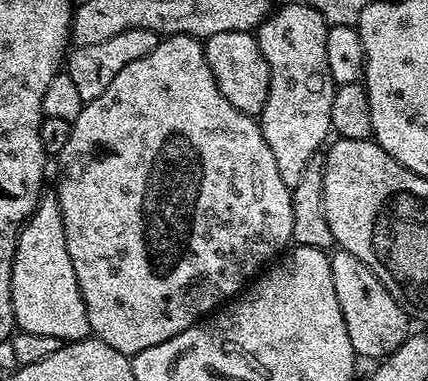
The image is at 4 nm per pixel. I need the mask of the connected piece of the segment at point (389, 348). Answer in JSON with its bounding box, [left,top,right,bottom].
[330,250,411,362]

